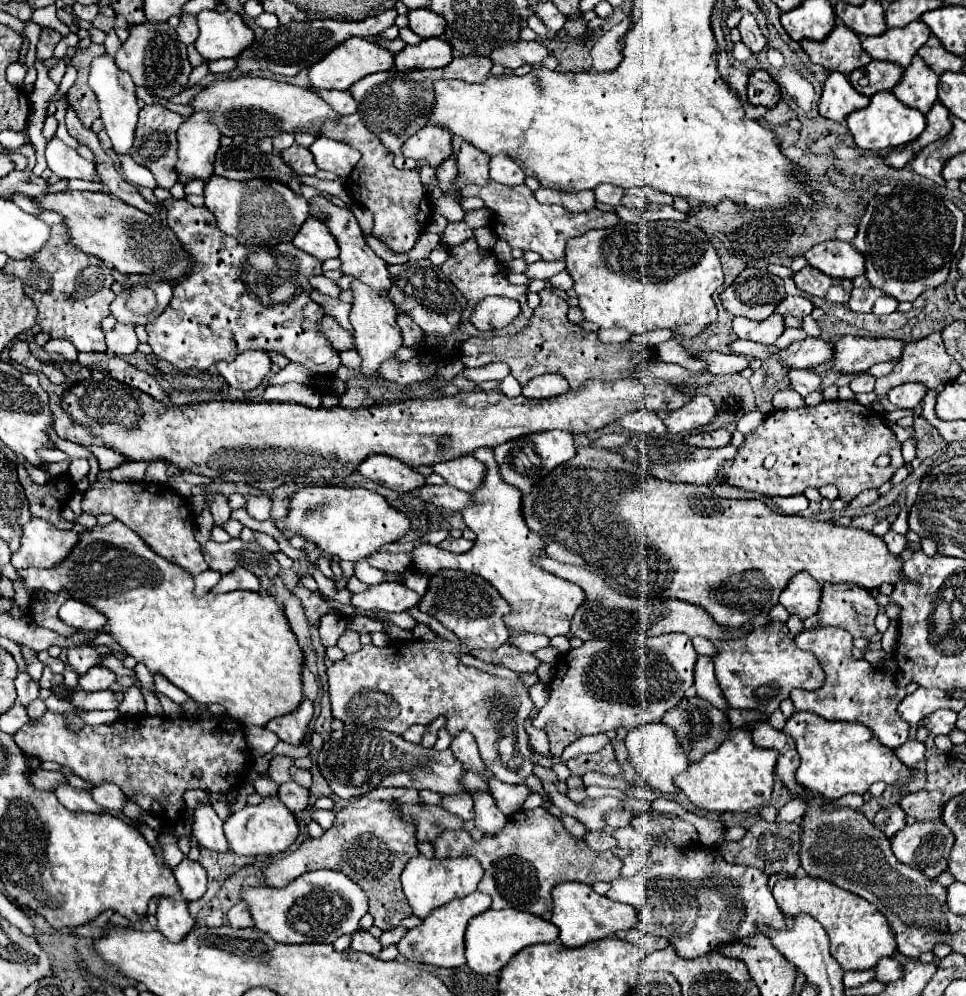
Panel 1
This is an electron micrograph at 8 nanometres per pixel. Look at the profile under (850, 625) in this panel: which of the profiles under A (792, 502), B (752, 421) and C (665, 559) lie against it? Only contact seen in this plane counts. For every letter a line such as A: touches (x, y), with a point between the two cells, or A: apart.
A: apart
B: apart
C: touches (849, 582)

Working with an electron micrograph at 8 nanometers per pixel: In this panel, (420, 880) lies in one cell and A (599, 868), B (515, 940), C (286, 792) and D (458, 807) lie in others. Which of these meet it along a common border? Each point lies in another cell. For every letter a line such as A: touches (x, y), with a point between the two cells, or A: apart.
A: touches (467, 856)
B: apart
C: apart
D: apart

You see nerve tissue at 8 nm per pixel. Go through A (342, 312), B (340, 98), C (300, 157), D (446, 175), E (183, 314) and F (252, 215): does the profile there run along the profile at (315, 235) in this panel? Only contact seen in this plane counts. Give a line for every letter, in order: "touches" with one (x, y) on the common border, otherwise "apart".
A: apart
B: apart
C: apart
D: apart
E: touches (306, 252)
F: touches (299, 228)

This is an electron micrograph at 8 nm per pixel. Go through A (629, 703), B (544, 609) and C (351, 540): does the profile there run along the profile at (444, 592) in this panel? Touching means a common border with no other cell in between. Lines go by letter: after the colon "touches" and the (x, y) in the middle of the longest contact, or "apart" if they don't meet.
A: apart
B: touches (488, 583)
C: apart

